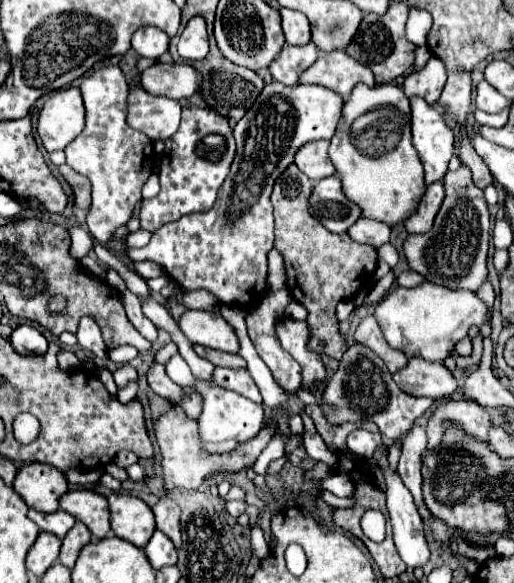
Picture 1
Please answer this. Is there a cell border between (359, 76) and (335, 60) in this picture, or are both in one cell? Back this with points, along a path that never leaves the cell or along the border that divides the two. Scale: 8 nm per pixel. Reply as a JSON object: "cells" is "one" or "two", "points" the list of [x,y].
{"cells":"one","points":[[345,65]]}

